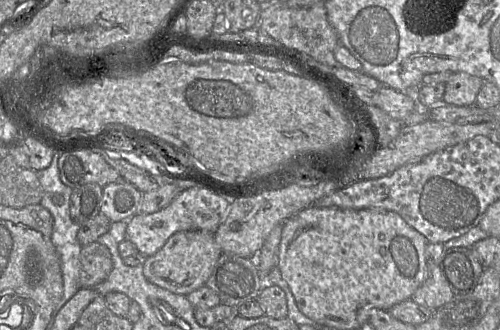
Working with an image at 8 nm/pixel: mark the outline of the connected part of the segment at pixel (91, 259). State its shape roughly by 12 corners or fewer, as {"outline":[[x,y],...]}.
{"outline":[[82,246],[80,288],[94,288],[113,269],[109,249]]}

